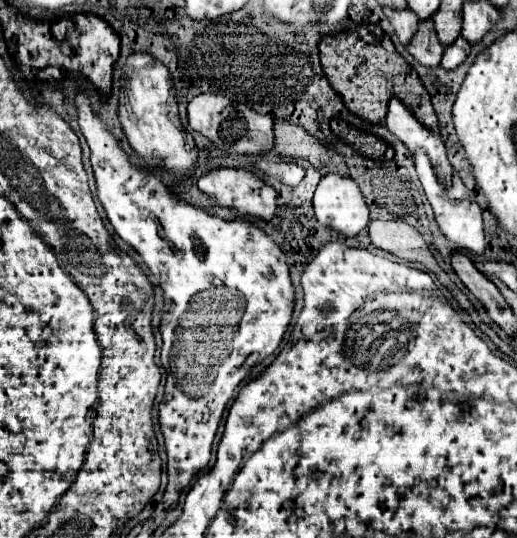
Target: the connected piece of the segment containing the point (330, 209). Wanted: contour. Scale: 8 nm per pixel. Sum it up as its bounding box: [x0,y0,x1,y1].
[313,173,369,237]

